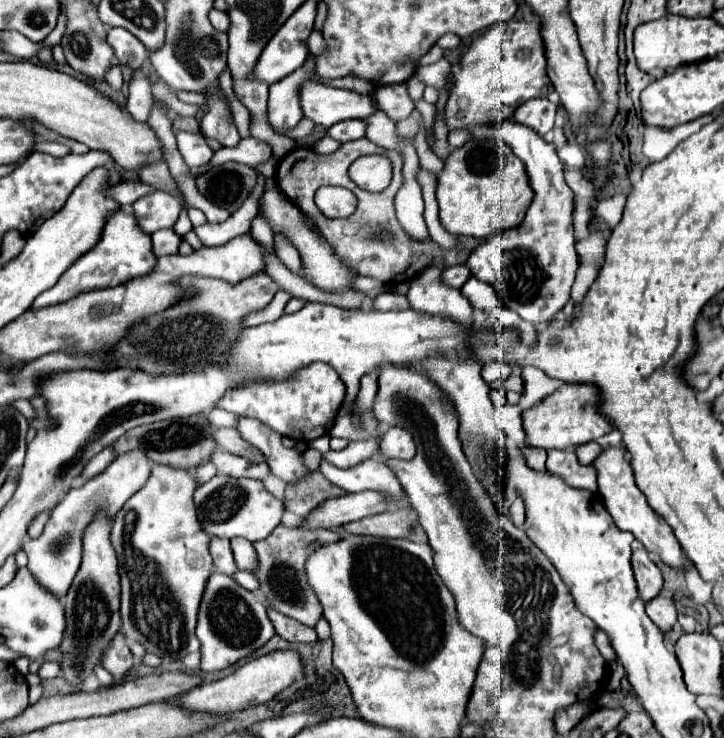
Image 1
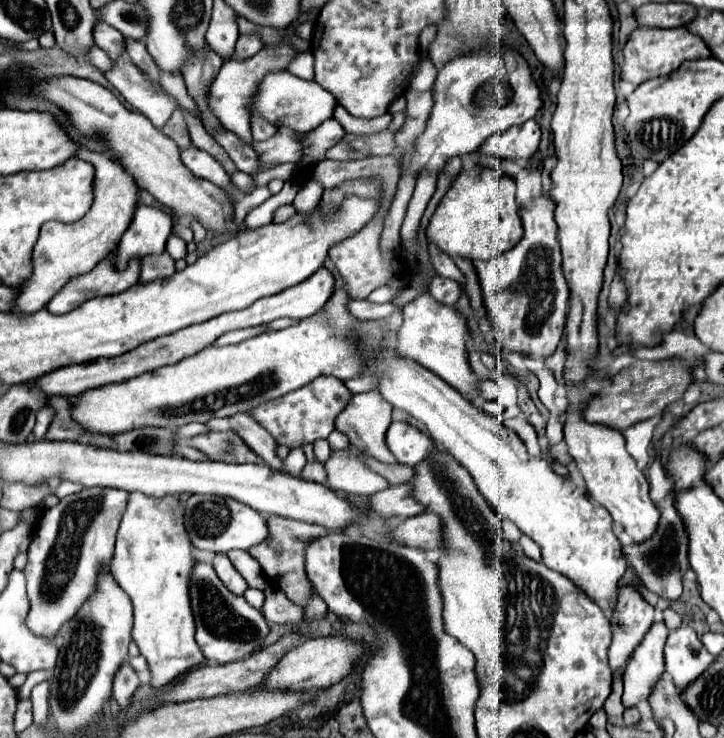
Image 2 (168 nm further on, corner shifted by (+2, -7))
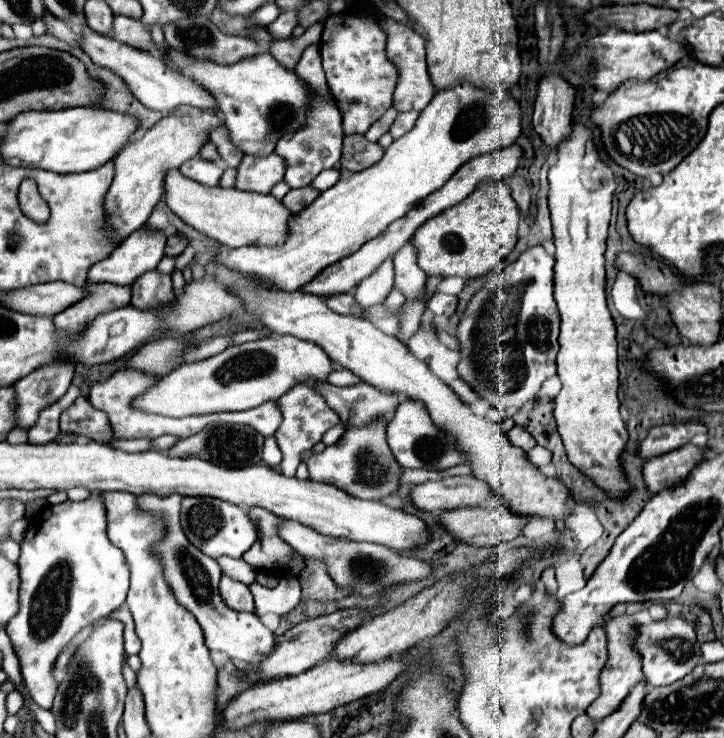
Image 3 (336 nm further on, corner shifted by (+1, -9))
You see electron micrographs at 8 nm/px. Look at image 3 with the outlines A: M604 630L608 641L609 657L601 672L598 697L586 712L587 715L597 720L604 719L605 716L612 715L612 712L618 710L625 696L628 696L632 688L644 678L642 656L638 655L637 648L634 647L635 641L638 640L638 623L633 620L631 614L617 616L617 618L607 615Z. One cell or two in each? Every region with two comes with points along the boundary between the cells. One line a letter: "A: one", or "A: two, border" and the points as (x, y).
A: one

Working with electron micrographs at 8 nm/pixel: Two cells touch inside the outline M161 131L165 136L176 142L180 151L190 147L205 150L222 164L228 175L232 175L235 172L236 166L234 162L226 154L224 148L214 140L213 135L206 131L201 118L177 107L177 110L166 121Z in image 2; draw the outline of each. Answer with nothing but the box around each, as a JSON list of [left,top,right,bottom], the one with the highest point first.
[[161,107,193,151],[183,111,236,175]]

